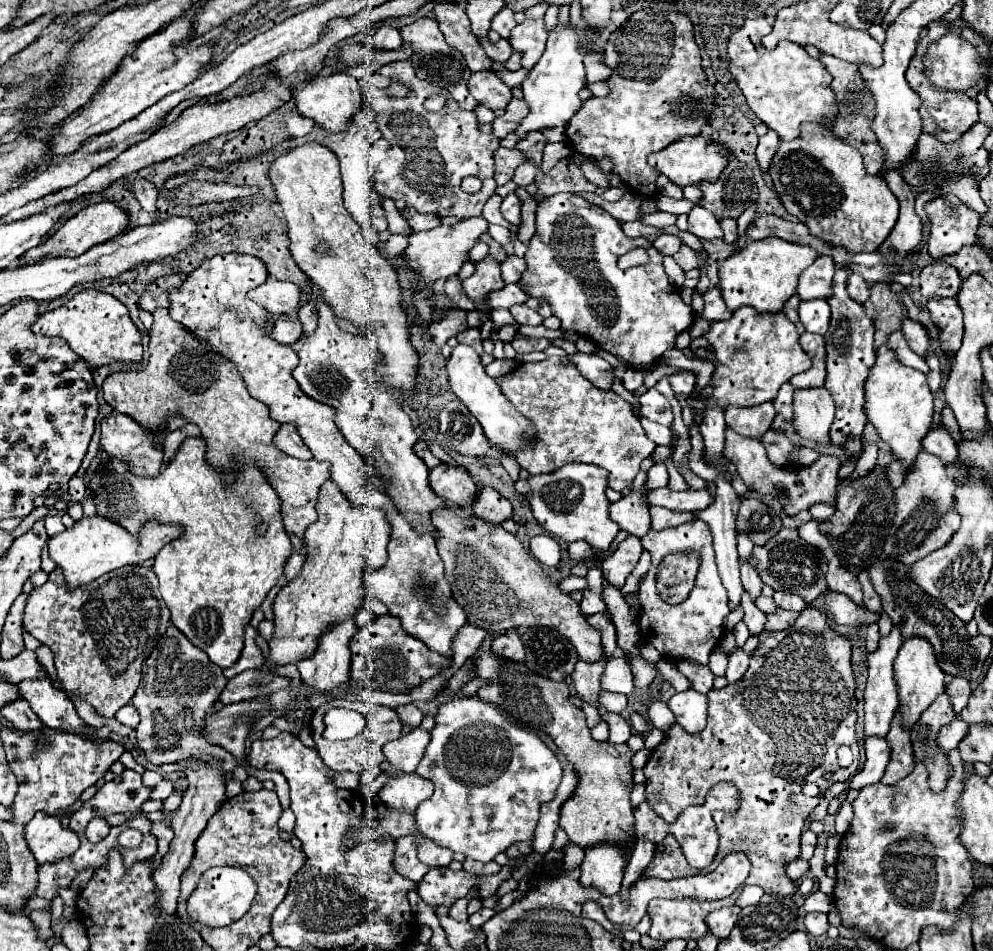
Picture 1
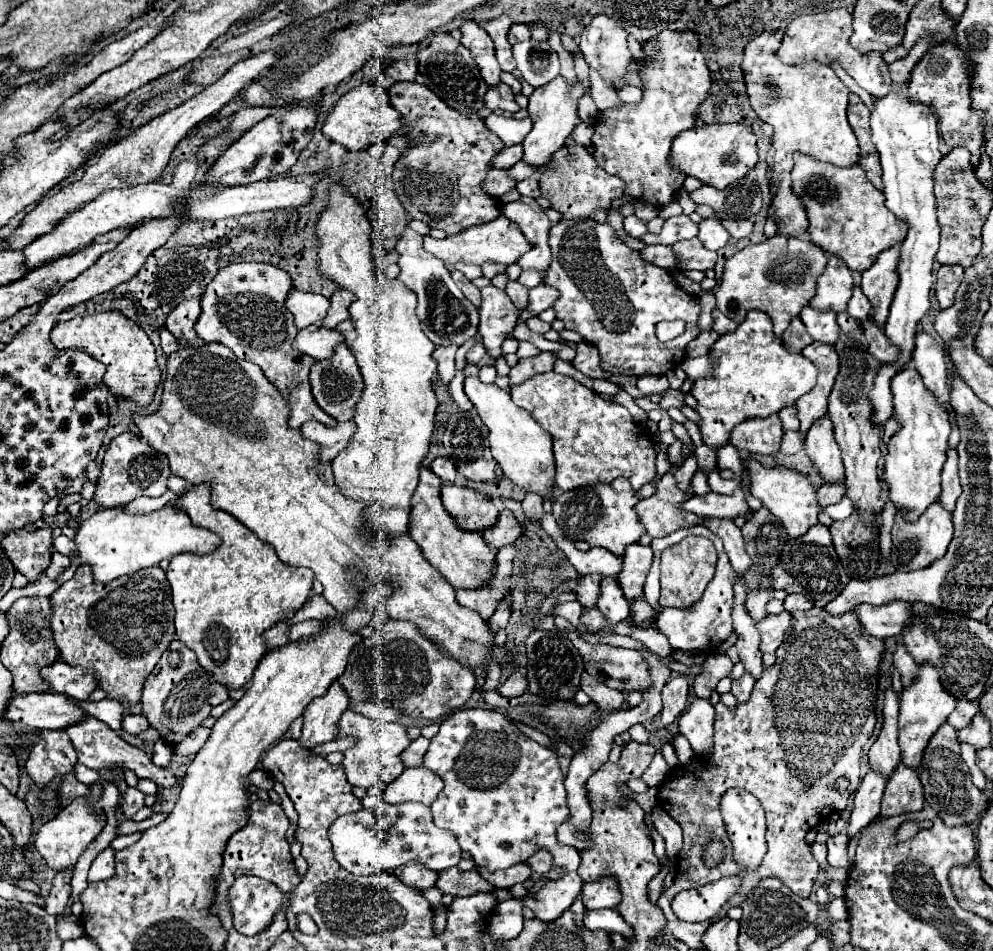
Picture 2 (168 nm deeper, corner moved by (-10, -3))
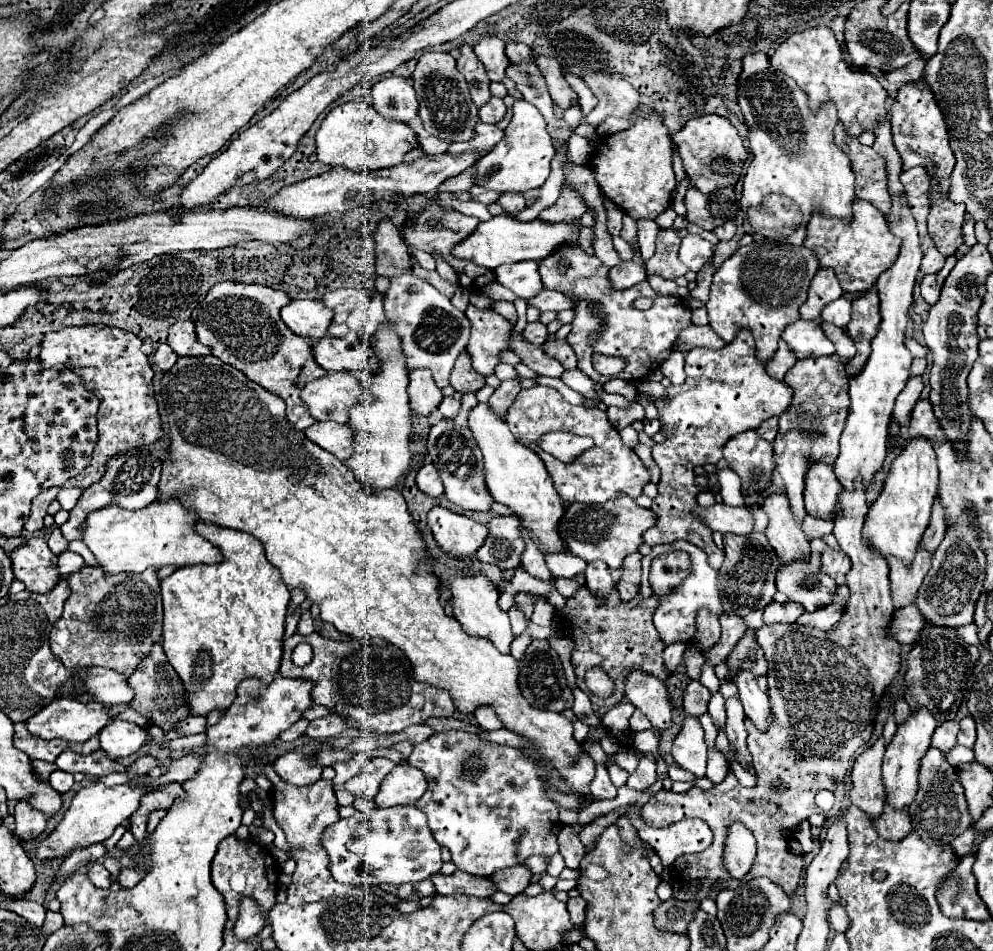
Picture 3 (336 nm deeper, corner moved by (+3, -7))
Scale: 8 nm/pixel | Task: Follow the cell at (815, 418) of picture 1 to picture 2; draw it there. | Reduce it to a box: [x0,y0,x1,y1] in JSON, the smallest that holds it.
[804,416,844,482]

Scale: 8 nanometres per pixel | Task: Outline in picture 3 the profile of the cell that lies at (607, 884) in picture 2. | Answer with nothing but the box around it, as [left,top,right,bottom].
[567,896,587,926]

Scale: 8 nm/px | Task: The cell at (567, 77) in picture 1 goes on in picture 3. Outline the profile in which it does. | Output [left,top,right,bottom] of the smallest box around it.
[475,100,555,194]

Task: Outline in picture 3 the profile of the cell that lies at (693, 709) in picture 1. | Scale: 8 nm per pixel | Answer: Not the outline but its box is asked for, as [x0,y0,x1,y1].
[671,716,707,778]

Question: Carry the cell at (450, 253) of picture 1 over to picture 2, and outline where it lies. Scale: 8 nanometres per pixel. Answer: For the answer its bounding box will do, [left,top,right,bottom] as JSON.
[424,214,530,266]

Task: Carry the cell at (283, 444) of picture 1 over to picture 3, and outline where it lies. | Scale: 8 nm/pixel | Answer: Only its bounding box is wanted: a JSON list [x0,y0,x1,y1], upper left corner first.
[305,422,355,460]

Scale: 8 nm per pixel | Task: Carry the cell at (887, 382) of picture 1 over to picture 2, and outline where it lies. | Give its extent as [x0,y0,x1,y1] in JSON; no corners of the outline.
[884,366,950,520]

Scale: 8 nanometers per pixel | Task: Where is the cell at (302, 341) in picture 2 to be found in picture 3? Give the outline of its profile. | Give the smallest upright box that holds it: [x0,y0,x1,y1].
[313,336,379,376]

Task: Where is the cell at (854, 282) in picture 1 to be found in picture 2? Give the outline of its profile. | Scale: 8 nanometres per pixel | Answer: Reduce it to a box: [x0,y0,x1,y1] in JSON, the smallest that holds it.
[846,286,872,320]

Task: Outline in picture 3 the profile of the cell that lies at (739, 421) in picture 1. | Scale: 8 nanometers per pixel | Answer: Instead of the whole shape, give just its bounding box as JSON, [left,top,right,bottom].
[723,430,775,496]

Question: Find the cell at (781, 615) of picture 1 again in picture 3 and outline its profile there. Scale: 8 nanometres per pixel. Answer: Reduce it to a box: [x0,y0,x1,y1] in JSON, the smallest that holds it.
[725,630,767,680]

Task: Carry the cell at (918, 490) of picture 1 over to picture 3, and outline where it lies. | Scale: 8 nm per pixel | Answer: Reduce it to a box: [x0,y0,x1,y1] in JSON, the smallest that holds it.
[887,546,931,610]

